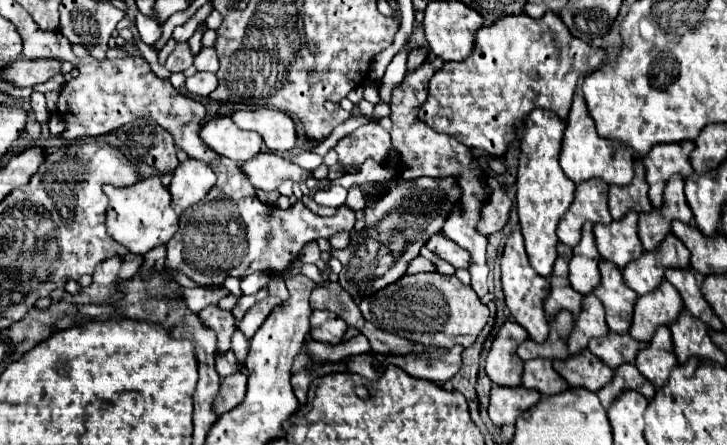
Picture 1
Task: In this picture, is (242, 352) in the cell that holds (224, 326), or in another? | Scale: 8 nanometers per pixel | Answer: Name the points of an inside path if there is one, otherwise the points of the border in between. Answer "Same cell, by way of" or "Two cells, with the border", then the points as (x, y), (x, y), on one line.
Two cells, with the border (230, 354), (231, 339), (234, 335), (236, 328)

